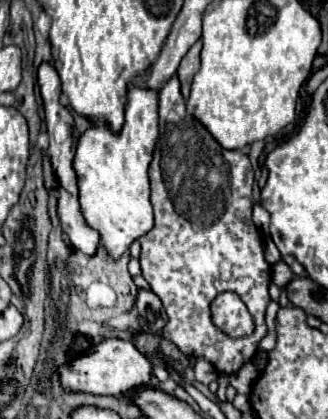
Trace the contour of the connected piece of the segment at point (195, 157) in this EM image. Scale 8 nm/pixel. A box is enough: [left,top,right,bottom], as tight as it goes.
[140,76,270,374]

